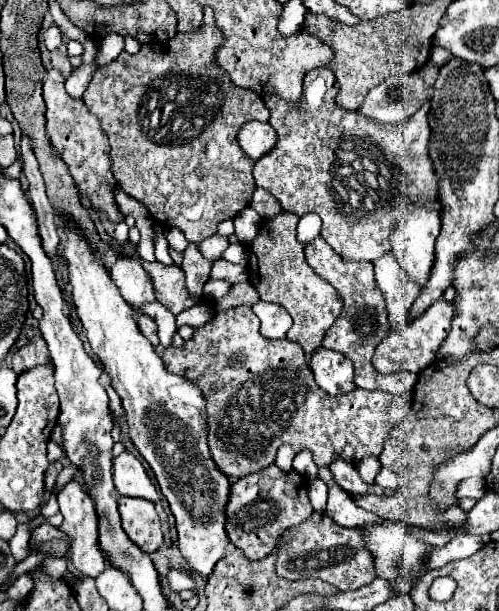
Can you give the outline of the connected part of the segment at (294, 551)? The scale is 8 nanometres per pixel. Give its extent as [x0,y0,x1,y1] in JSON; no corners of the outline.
[276,512,374,590]

